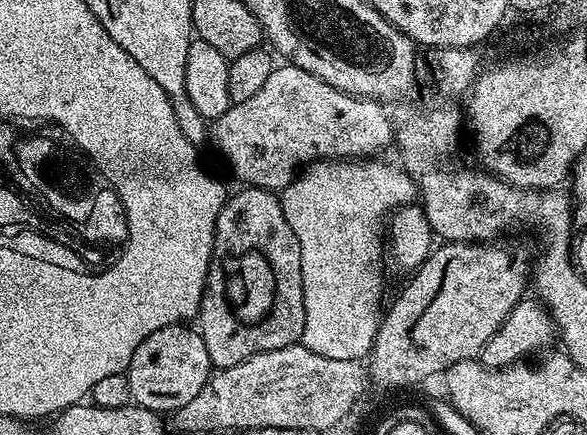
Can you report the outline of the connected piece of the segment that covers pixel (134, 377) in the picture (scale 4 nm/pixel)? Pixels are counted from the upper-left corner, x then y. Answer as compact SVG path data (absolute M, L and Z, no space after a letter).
M185 323L169 324L160 330L152 330L152 334L136 346L132 362L124 374L132 390L133 403L159 414L169 414L192 402L192 398L196 398L209 382L212 365L208 346L204 346L204 338L197 327Z

